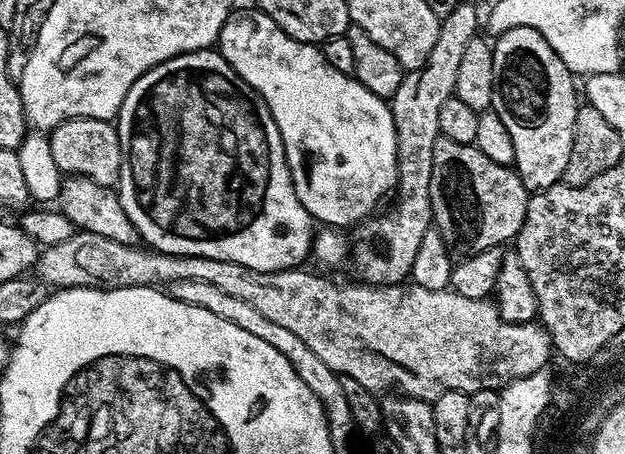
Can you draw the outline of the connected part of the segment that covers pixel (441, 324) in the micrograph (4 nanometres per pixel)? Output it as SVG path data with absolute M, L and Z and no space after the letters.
M76 230L75 234L69 237L69 241L60 241L58 245L42 248L39 260L37 260L33 268L33 275L34 278L42 279L48 288L51 289L62 289L64 287L125 289L126 287L166 285L173 281L205 281L208 285L217 285L217 289L222 289L225 293L232 294L233 297L239 298L240 301L246 301L248 305L253 305L253 309L258 309L264 317L269 317L269 321L275 322L276 325L281 325L284 329L290 329L292 333L297 333L297 337L301 337L302 341L305 341L305 344L309 345L309 349L313 349L313 353L339 376L348 375L349 377L353 377L357 381L361 381L361 385L364 385L365 388L376 393L385 393L390 389L396 389L398 392L408 395L412 399L421 399L430 403L435 402L437 397L442 395L442 393L449 391L465 392L468 395L472 395L483 390L498 390L517 378L523 378L526 375L531 375L539 369L544 368L548 364L547 357L549 353L552 354L553 340L550 334L538 322L510 323L509 321L505 321L501 317L498 306L490 298L470 299L469 297L461 297L456 291L450 289L445 291L421 289L421 285L410 281L390 285L368 285L359 281L355 282L356 284L347 283L342 287L341 284L334 283L333 280L326 279L323 275L314 275L313 272L307 270L292 269L290 271L265 273L257 269L249 269L249 265L237 265L237 261L217 261L216 259L197 257L196 255L167 255L163 251L144 249L139 245L130 247L124 243L109 241L109 237L101 237L97 233Z

